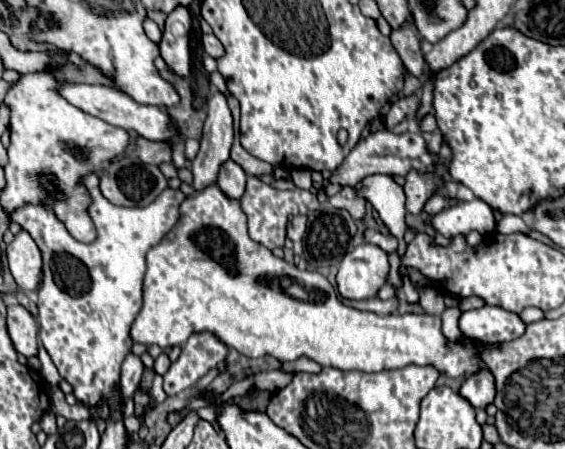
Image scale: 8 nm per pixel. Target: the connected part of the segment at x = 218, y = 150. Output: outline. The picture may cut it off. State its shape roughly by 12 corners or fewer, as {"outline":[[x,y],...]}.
{"outline":[[216,90],[208,102],[194,188],[218,180],[230,158],[232,114]]}

